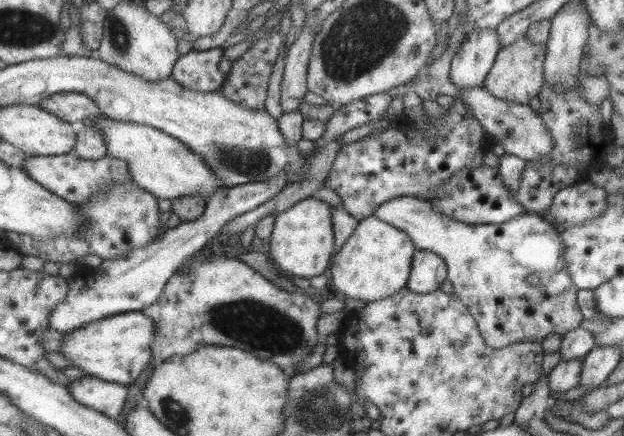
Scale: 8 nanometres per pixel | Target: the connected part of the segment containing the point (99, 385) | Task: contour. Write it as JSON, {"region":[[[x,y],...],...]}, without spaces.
{"region":[[[81,376],[77,380],[70,381],[68,392],[77,403],[115,419],[121,413],[127,386],[96,377]]]}

